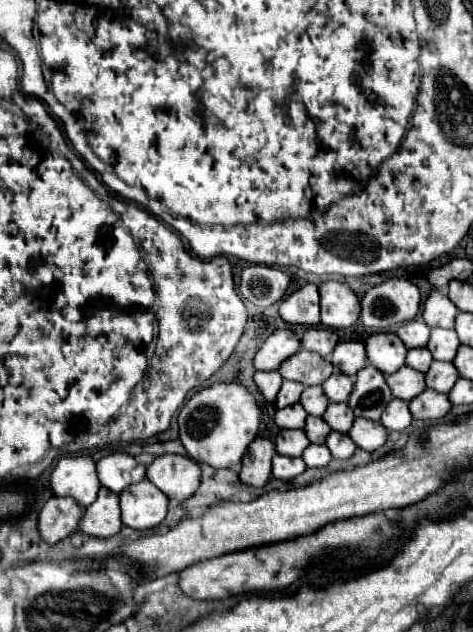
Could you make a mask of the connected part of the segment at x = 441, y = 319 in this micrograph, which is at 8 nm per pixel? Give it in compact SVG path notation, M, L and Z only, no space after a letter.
M434 290L428 300L424 302L424 312L422 312L422 318L424 322L434 328L434 326L440 326L440 328L454 328L454 320L456 320L456 306L450 302L450 298L440 292L440 290Z

